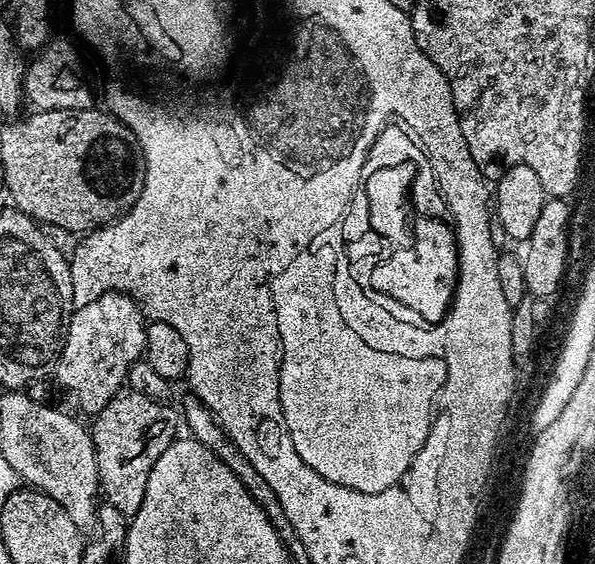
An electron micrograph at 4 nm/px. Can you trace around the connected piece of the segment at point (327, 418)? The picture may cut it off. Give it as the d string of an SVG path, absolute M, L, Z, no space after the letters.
M280 276L275 282L276 307L279 309L278 329L283 332L285 343L285 366L284 366L284 387L283 398L284 408L287 412L288 424L291 425L293 437L291 441L296 441L294 447L299 448L298 455L304 456L309 464L312 464L310 470L314 470L318 474L322 474L322 478L326 478L326 482L337 484L343 488L349 488L355 492L362 494L378 494L379 492L387 492L396 484L400 483L400 479L410 470L410 466L414 462L416 455L424 448L424 443L430 432L428 429L428 408L431 408L432 395L435 395L436 388L441 382L440 364L438 370L432 370L432 362L416 362L416 360L406 360L404 362L398 356L388 356L384 354L384 362L382 364L372 364L372 360L380 360L380 350L372 348L362 336L360 340L340 322L340 318L336 318L336 322L332 320L330 324L324 324L322 318L308 318L300 314L298 308L298 300L292 300L292 292L294 286L288 282L288 276Z

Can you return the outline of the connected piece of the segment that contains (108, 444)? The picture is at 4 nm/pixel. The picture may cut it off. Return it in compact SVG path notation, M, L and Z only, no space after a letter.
M124 390L101 412L95 413L96 425L91 425L90 431L100 471L102 496L127 518L135 516L142 506L154 464L177 439L178 412L172 407L171 403L150 402L150 398L141 392Z

